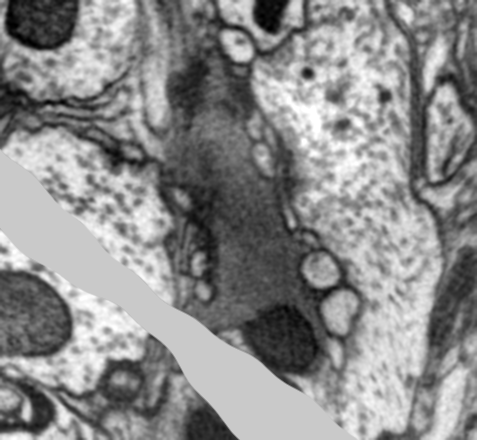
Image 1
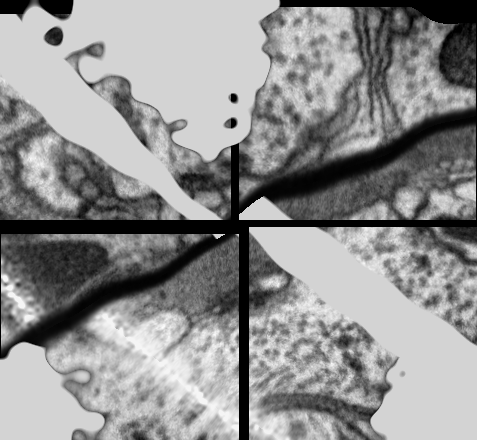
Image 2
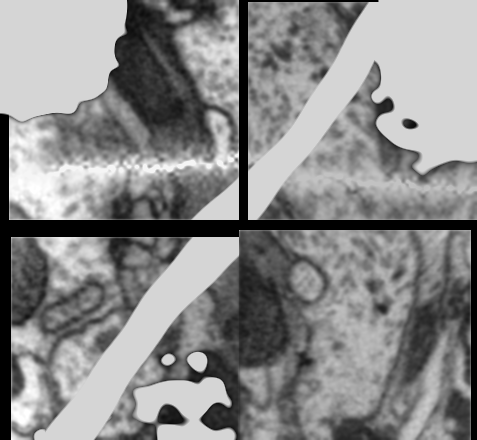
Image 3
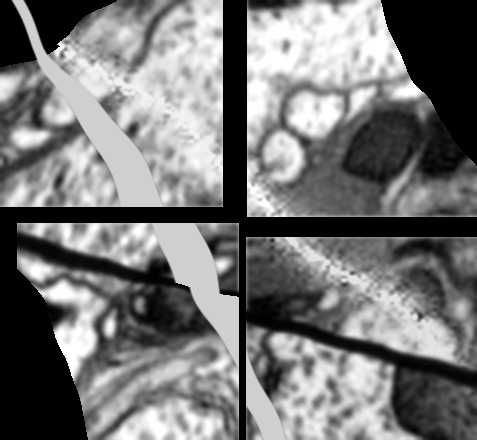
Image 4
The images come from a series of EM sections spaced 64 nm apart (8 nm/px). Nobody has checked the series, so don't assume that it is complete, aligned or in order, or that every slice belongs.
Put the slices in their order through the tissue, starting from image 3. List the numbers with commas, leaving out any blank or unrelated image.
3, 2, 1, 4

